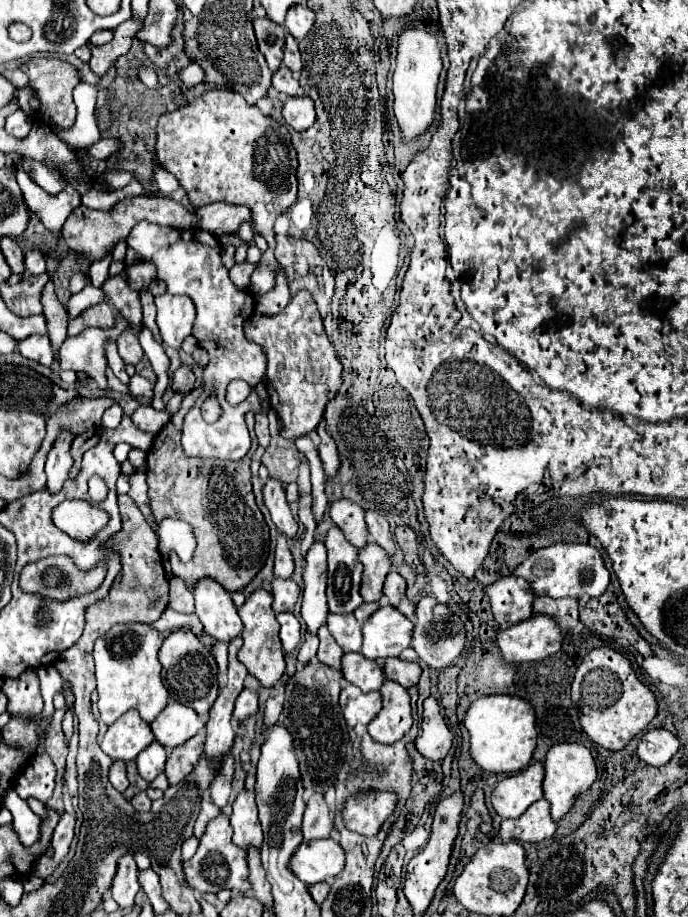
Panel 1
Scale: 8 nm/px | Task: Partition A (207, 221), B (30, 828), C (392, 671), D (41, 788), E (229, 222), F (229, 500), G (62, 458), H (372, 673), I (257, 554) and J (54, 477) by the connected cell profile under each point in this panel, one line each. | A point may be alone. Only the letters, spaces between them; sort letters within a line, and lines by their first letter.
A E
B
C
D
F I
G J
H

